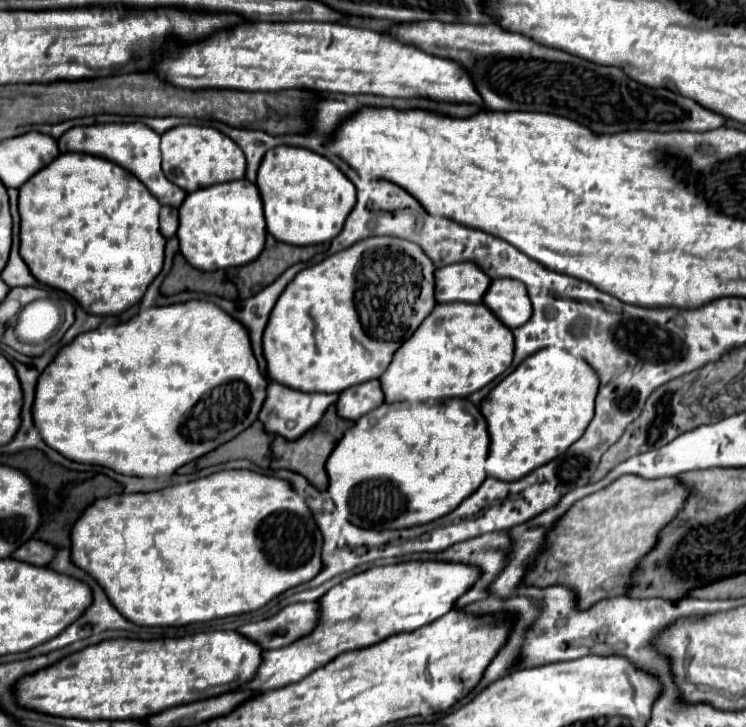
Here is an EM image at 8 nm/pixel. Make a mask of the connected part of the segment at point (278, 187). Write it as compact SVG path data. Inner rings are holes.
M277 146L265 154L257 170L257 188L263 200L267 232L285 244L309 246L331 242L355 206L349 178L325 156L307 148Z

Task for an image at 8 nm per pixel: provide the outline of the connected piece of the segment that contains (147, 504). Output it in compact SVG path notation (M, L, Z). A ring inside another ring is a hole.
M221 470L187 484L145 494L95 500L71 530L71 558L107 592L111 604L137 626L185 626L263 608L285 590L323 570L323 538L293 486L251 470Z

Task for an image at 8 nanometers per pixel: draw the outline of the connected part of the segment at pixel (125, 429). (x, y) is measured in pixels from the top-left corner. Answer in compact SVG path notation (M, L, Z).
M189 300L189 302L181 302L181 304L171 304L171 306L147 308L147 310L141 310L135 318L131 318L125 324L99 326L97 330L79 334L41 372L37 392L35 392L33 420L35 420L35 426L37 426L39 434L41 434L41 438L51 448L55 448L59 454L63 454L69 460L83 462L83 464L105 466L105 468L111 468L111 470L115 470L119 474L127 474L127 476L157 478L157 476L171 476L183 464L187 464L187 462L191 462L195 458L201 458L203 454L207 454L207 452L215 450L217 446L221 446L221 444L229 442L231 438L235 438L239 432L247 430L259 416L259 410L261 410L261 406L265 402L265 390L267 390L267 380L263 378L263 374L259 370L259 364L257 364L255 356L253 356L249 332L245 330L245 326L241 326L241 322L237 322L235 318L225 314L213 302Z

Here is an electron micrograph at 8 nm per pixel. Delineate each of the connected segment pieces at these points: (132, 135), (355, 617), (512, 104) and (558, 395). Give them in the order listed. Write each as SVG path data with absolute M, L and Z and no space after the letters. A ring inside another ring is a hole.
M131 122L131 124L93 124L93 126L75 126L67 130L57 142L61 152L85 152L93 156L101 156L105 160L117 162L121 168L135 174L149 190L151 194L167 206L179 208L185 200L185 192L171 184L163 170L161 170L161 154L159 154L159 134L145 126L143 122Z
M401 562L393 566L369 568L355 574L323 594L319 604L319 620L311 634L293 644L261 654L261 666L255 678L237 690L265 692L299 682L317 668L329 664L343 652L373 646L393 634L411 632L435 622L447 614L455 600L463 596L479 578L479 570L467 564L451 562Z
M429 20L395 26L391 34L433 56L459 62L471 74L489 110L549 112L575 120L597 134L625 130L705 132L725 124L725 118L705 110L691 98L665 88L647 88L625 76L619 68L599 66L569 52L543 46L519 32L503 30L497 24L475 26Z
M543 348L525 358L481 402L481 414L487 418L491 436L487 474L507 482L519 480L563 454L593 420L597 390L597 372L567 350Z

